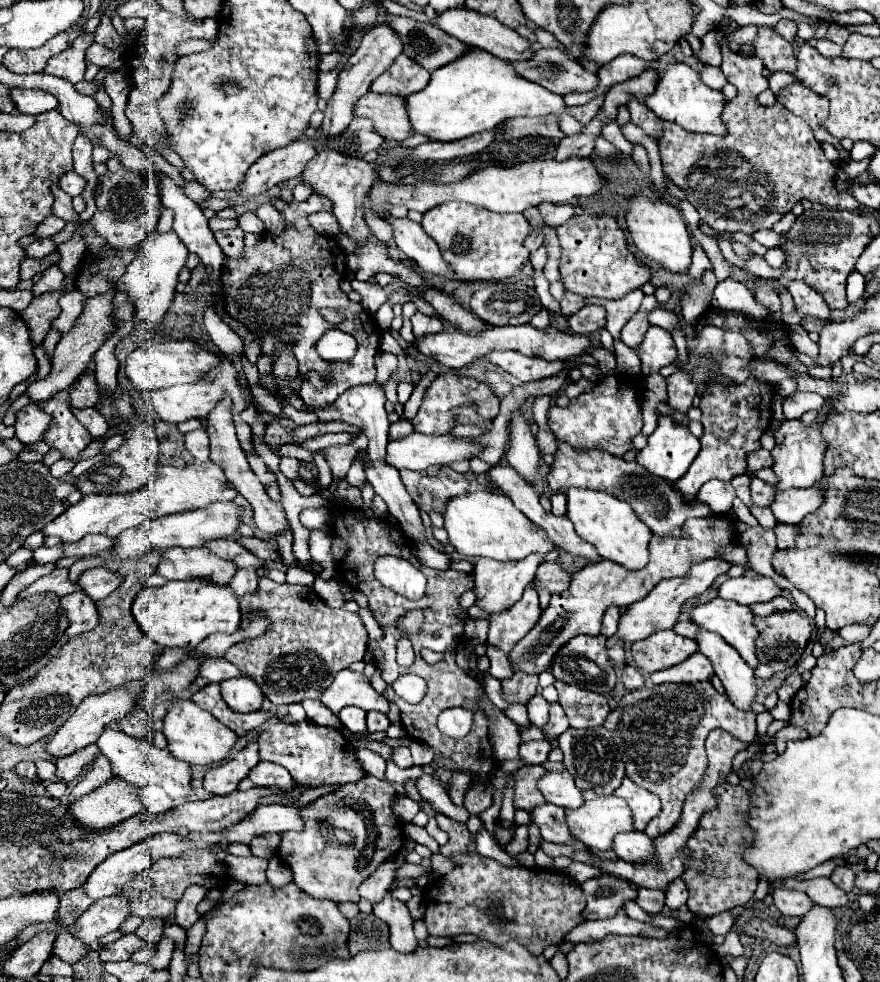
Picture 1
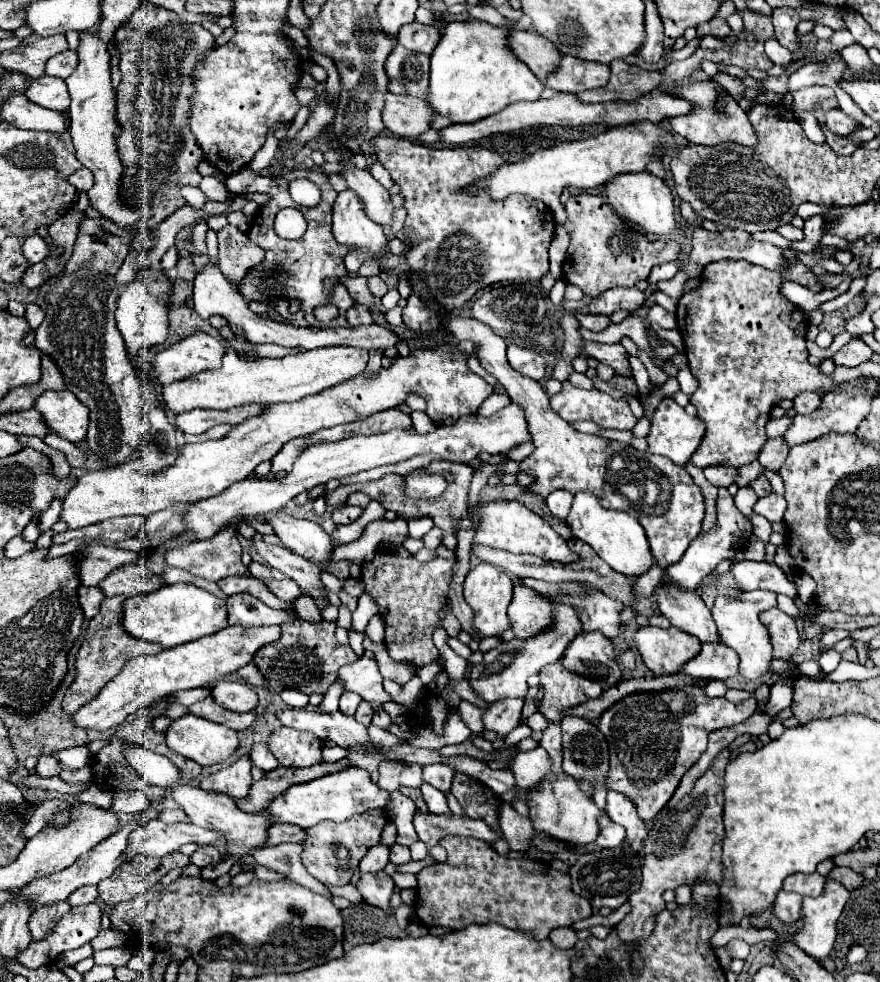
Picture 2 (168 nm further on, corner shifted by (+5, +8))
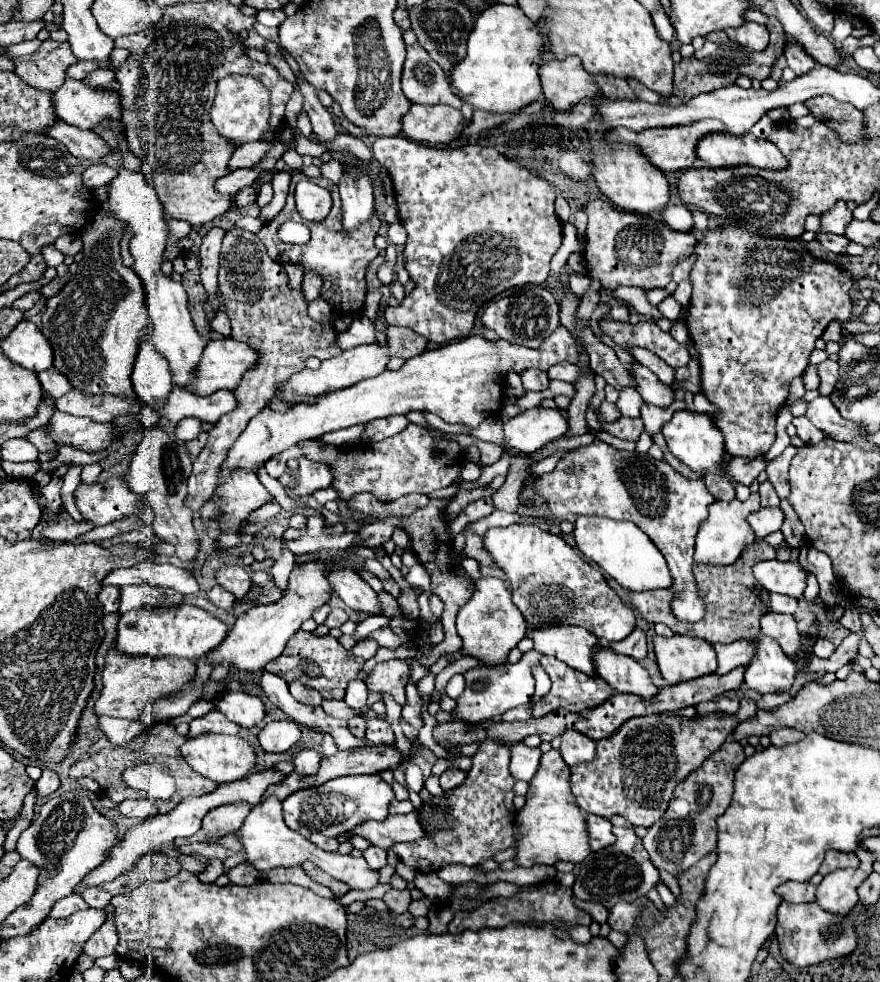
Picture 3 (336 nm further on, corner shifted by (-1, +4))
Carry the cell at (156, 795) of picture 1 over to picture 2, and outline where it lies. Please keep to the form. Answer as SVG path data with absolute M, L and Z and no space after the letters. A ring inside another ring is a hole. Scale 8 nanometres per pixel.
M138 790L114 792L112 794L112 812L116 814L140 814L150 806L148 798Z

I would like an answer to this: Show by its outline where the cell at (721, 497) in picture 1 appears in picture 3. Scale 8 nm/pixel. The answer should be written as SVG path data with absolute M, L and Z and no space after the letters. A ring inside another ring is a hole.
M764 456L760 460L748 460L748 458L732 458L726 460L718 472L706 472L704 484L718 500L732 500L736 498L736 484L750 486L758 474L766 468Z

